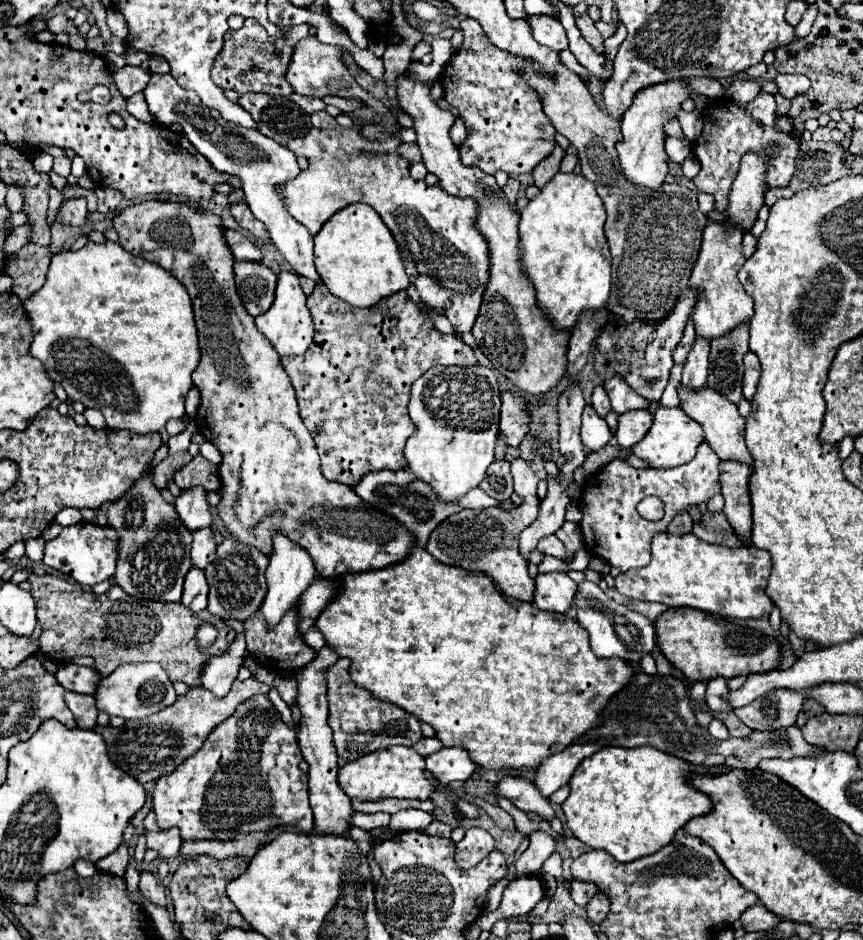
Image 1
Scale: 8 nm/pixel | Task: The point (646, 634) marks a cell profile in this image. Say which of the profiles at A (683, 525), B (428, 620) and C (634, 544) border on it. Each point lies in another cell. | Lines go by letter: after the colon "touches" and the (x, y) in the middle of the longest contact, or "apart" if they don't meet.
A: apart
B: touches (594, 652)
C: apart

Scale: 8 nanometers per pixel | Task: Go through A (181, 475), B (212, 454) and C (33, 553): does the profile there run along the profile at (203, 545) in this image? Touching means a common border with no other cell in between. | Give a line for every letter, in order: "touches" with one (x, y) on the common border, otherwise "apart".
A: apart
B: apart
C: apart

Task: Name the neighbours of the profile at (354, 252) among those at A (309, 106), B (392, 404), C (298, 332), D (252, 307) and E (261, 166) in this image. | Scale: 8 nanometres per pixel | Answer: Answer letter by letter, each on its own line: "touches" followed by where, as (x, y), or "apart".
A: apart
B: touches (350, 303)
C: apart
D: apart
E: touches (313, 259)

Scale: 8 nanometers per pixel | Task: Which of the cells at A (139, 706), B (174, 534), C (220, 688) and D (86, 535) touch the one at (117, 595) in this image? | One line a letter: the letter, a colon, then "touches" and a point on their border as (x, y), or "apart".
A: touches (143, 662)
B: touches (142, 598)
C: touches (216, 655)
D: touches (59, 573)

